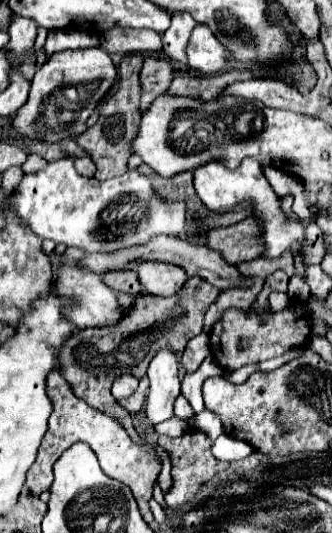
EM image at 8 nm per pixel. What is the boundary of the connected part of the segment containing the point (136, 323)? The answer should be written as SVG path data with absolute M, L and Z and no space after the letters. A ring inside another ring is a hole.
M191 277L189 283L185 283L185 291L181 295L169 297L169 305L165 303L167 299L159 297L139 297L139 305L125 315L121 321L121 327L109 327L109 329L93 329L91 331L75 331L75 335L65 343L61 351L61 375L67 379L67 383L73 387L75 395L85 399L93 409L117 419L121 427L139 443L140 446L150 446L154 452L161 457L162 470L158 478L158 483L162 492L166 494L172 486L171 459L169 454L156 443L147 443L133 429L131 417L123 407L113 407L113 395L111 395L111 385L119 375L133 373L135 377L143 377L147 373L147 365L153 359L155 351L161 349L161 345L173 347L177 355L183 355L185 345L189 339L197 337L203 327L203 315L219 295L219 289L211 289L209 283L203 279Z

